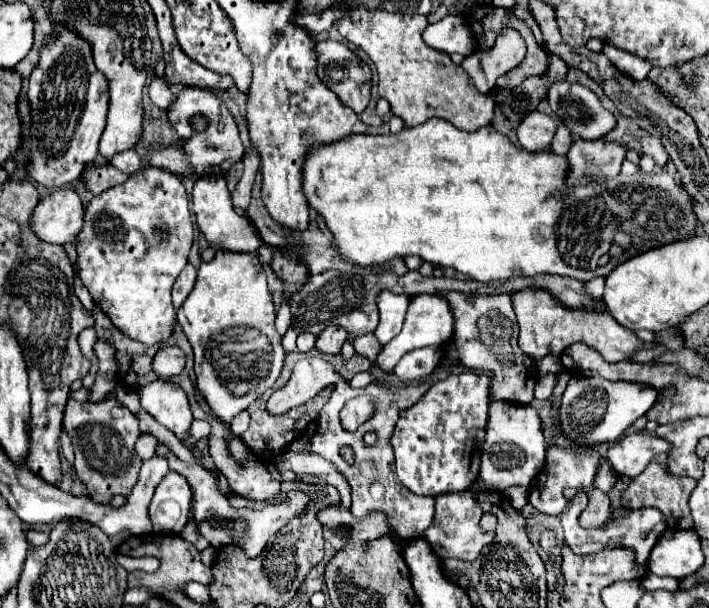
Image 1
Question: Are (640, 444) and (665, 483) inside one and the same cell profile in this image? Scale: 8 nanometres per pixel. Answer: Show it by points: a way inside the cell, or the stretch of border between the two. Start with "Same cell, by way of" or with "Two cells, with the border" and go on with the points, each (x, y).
Two cells, with the border (631, 478), (637, 477), (642, 473), (655, 456), (658, 456), (660, 453), (667, 454)

